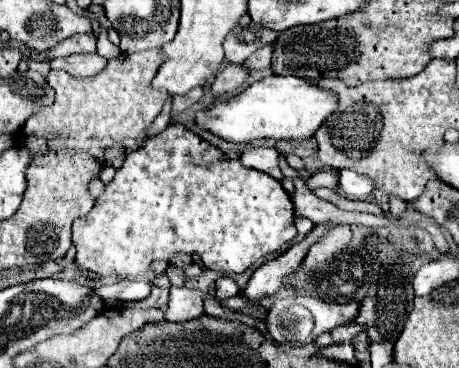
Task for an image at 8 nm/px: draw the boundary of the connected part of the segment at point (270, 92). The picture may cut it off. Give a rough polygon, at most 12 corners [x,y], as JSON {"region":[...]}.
{"region":[[273,74],[199,110],[227,142],[307,140],[333,92]]}

